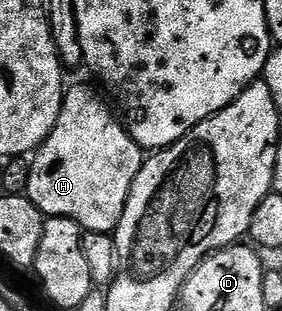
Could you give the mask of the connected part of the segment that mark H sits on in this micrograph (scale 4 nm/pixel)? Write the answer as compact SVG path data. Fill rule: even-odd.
M70 86L65 92L65 100L61 102L61 112L55 121L55 129L51 129L51 133L37 148L32 156L33 164L29 167L29 191L27 197L41 211L42 216L52 217L55 215L67 216L69 219L74 219L85 231L94 231L95 233L103 233L108 235L116 232L119 221L123 217L123 209L127 205L127 197L131 193L131 185L135 181L135 177L139 173L143 162L143 149L138 145L132 136L129 135L126 124L122 122L116 114L115 116L109 112L109 107L92 91L89 87L73 87Z

